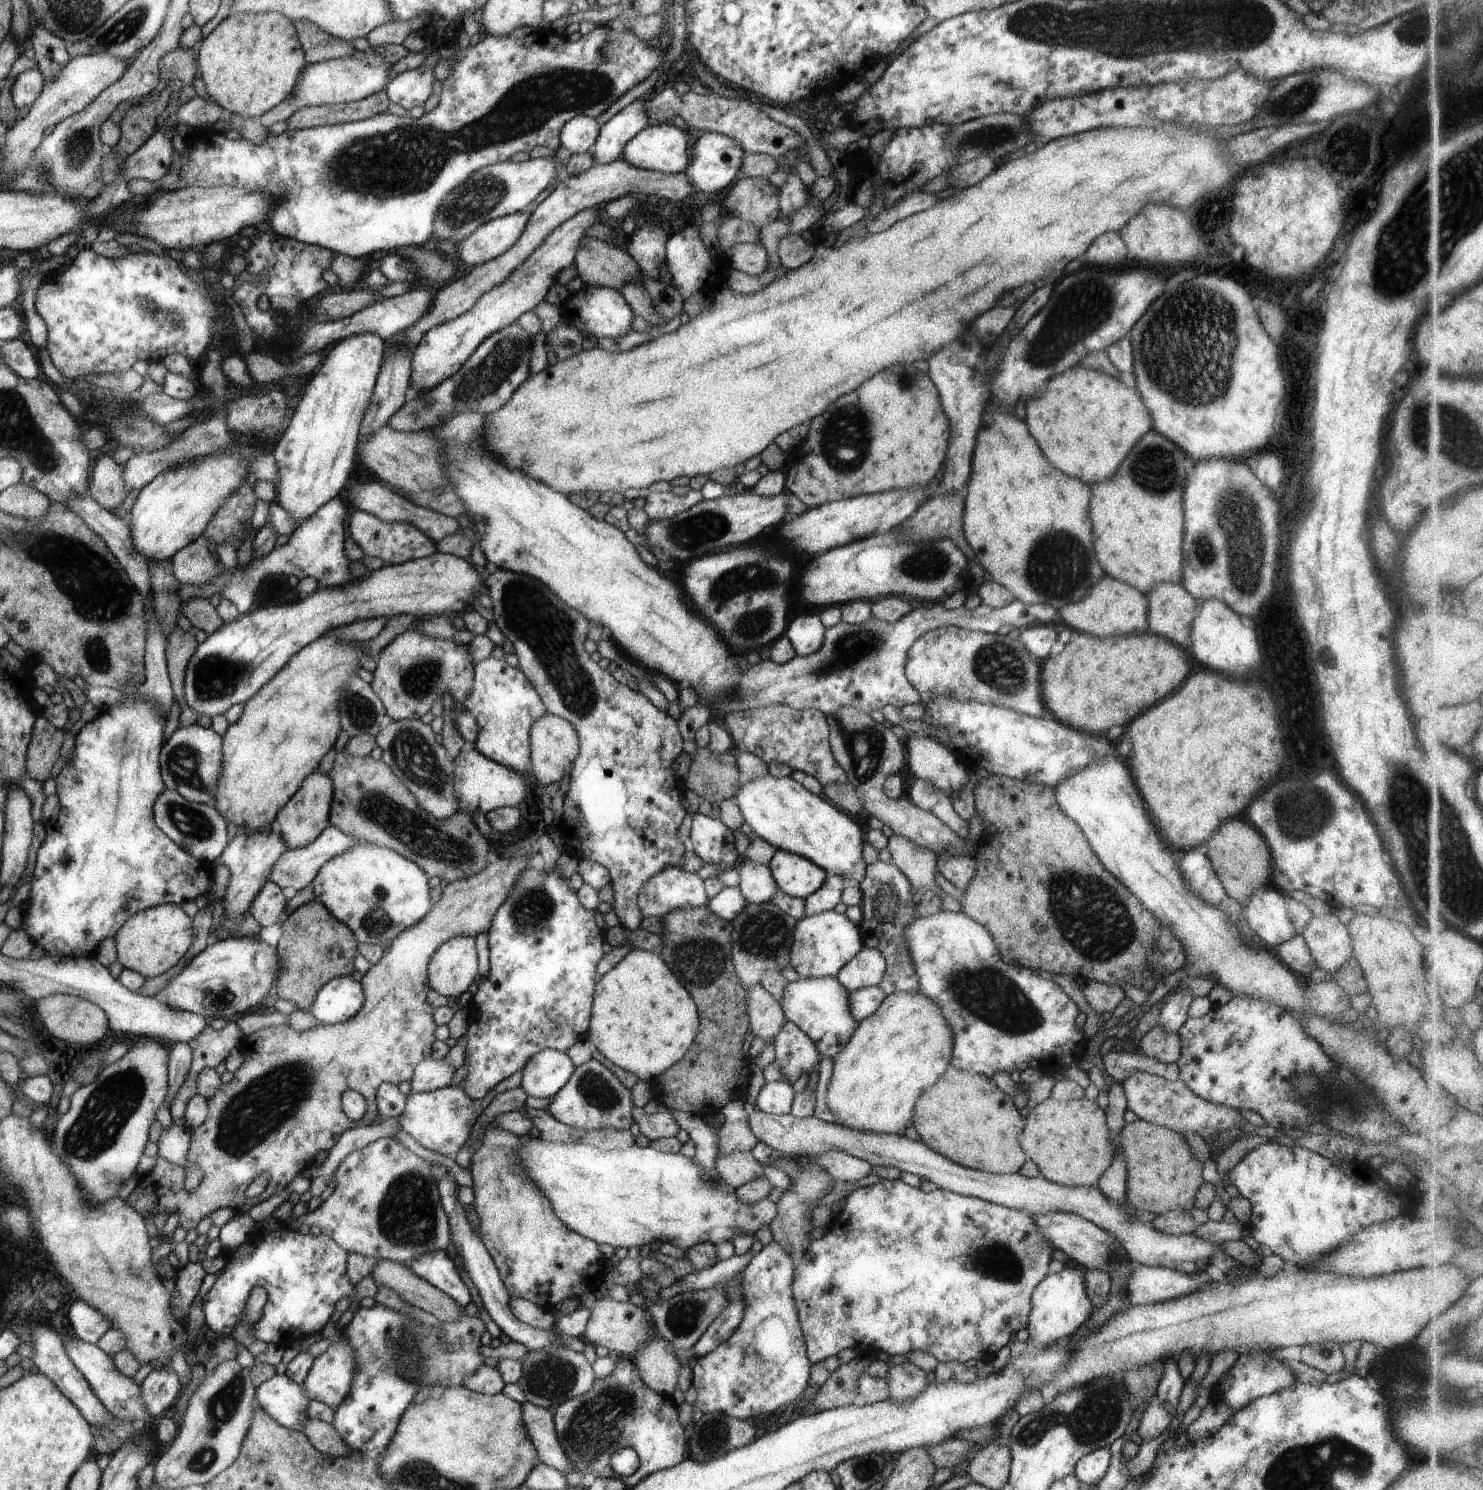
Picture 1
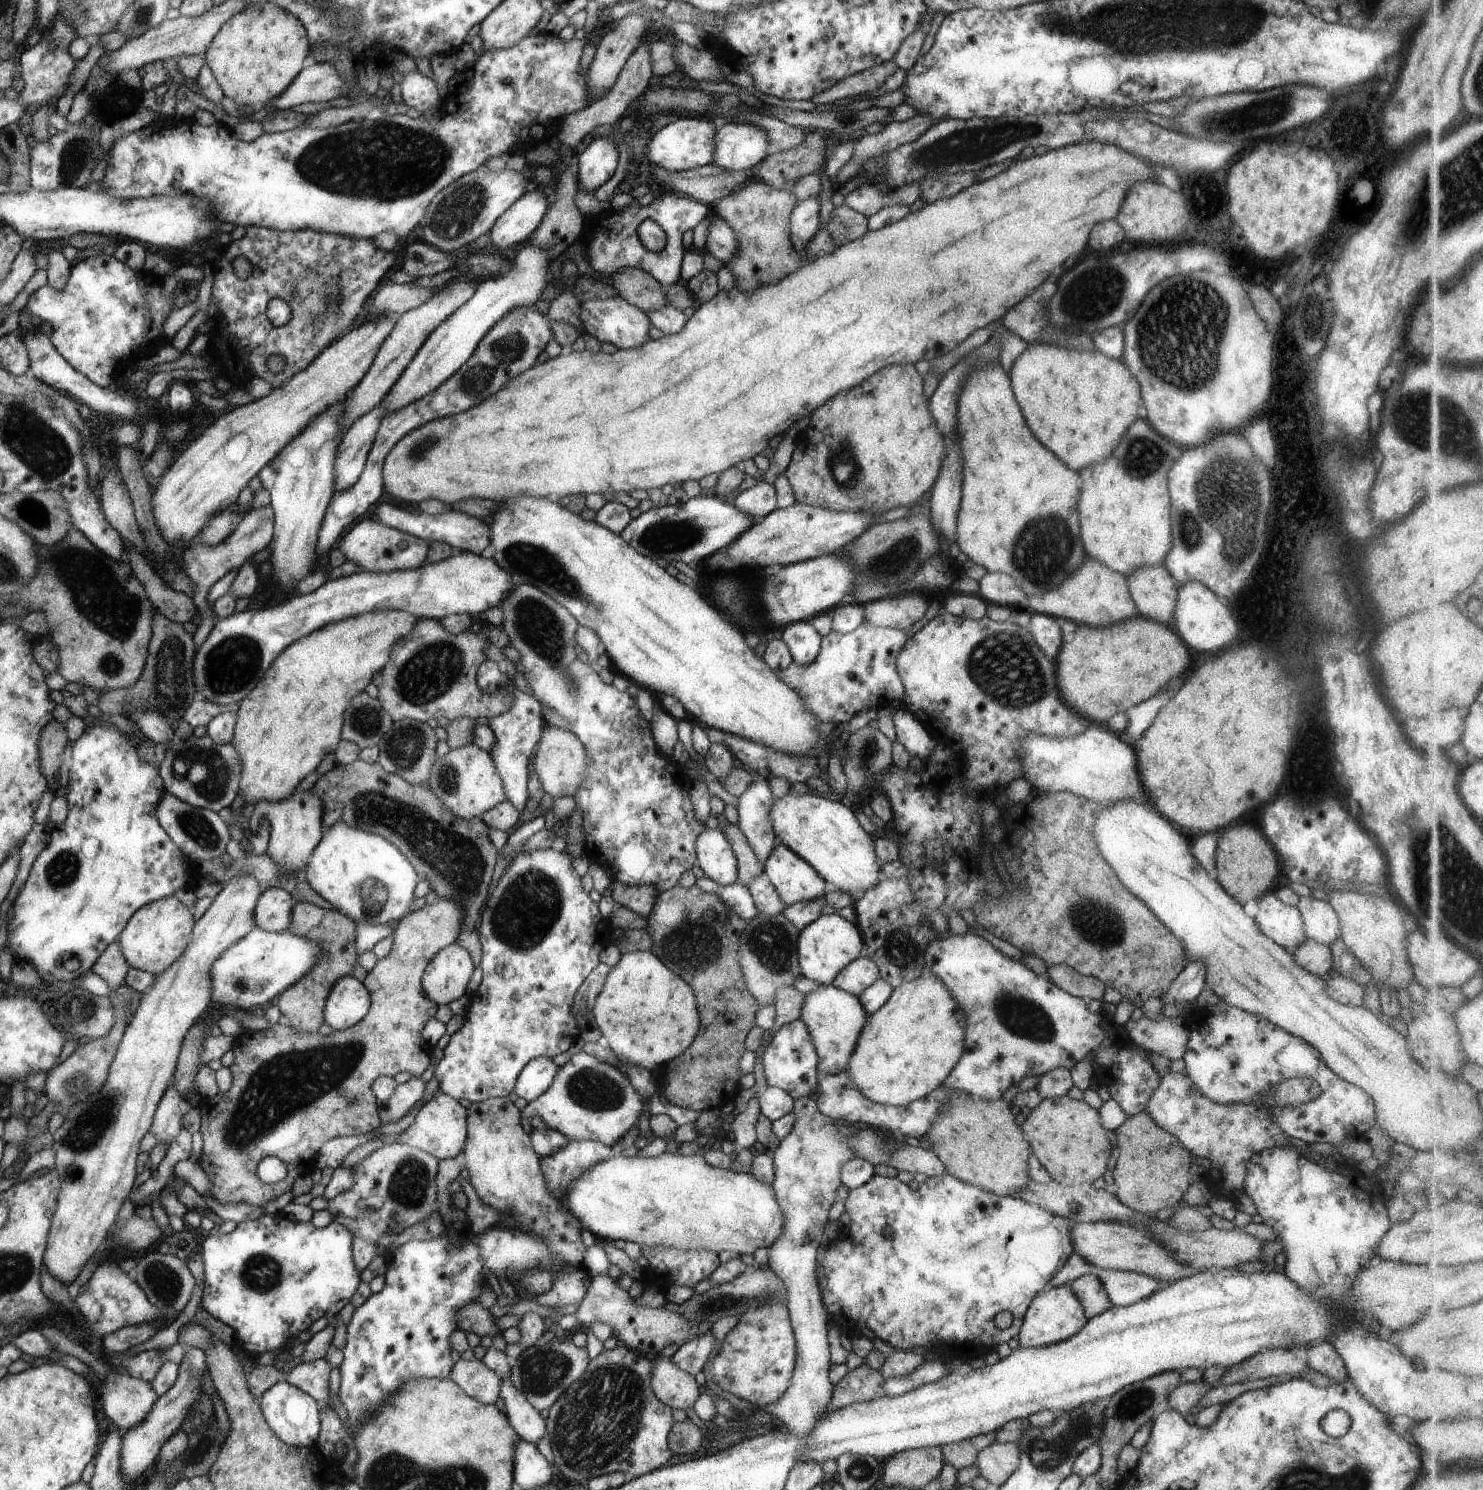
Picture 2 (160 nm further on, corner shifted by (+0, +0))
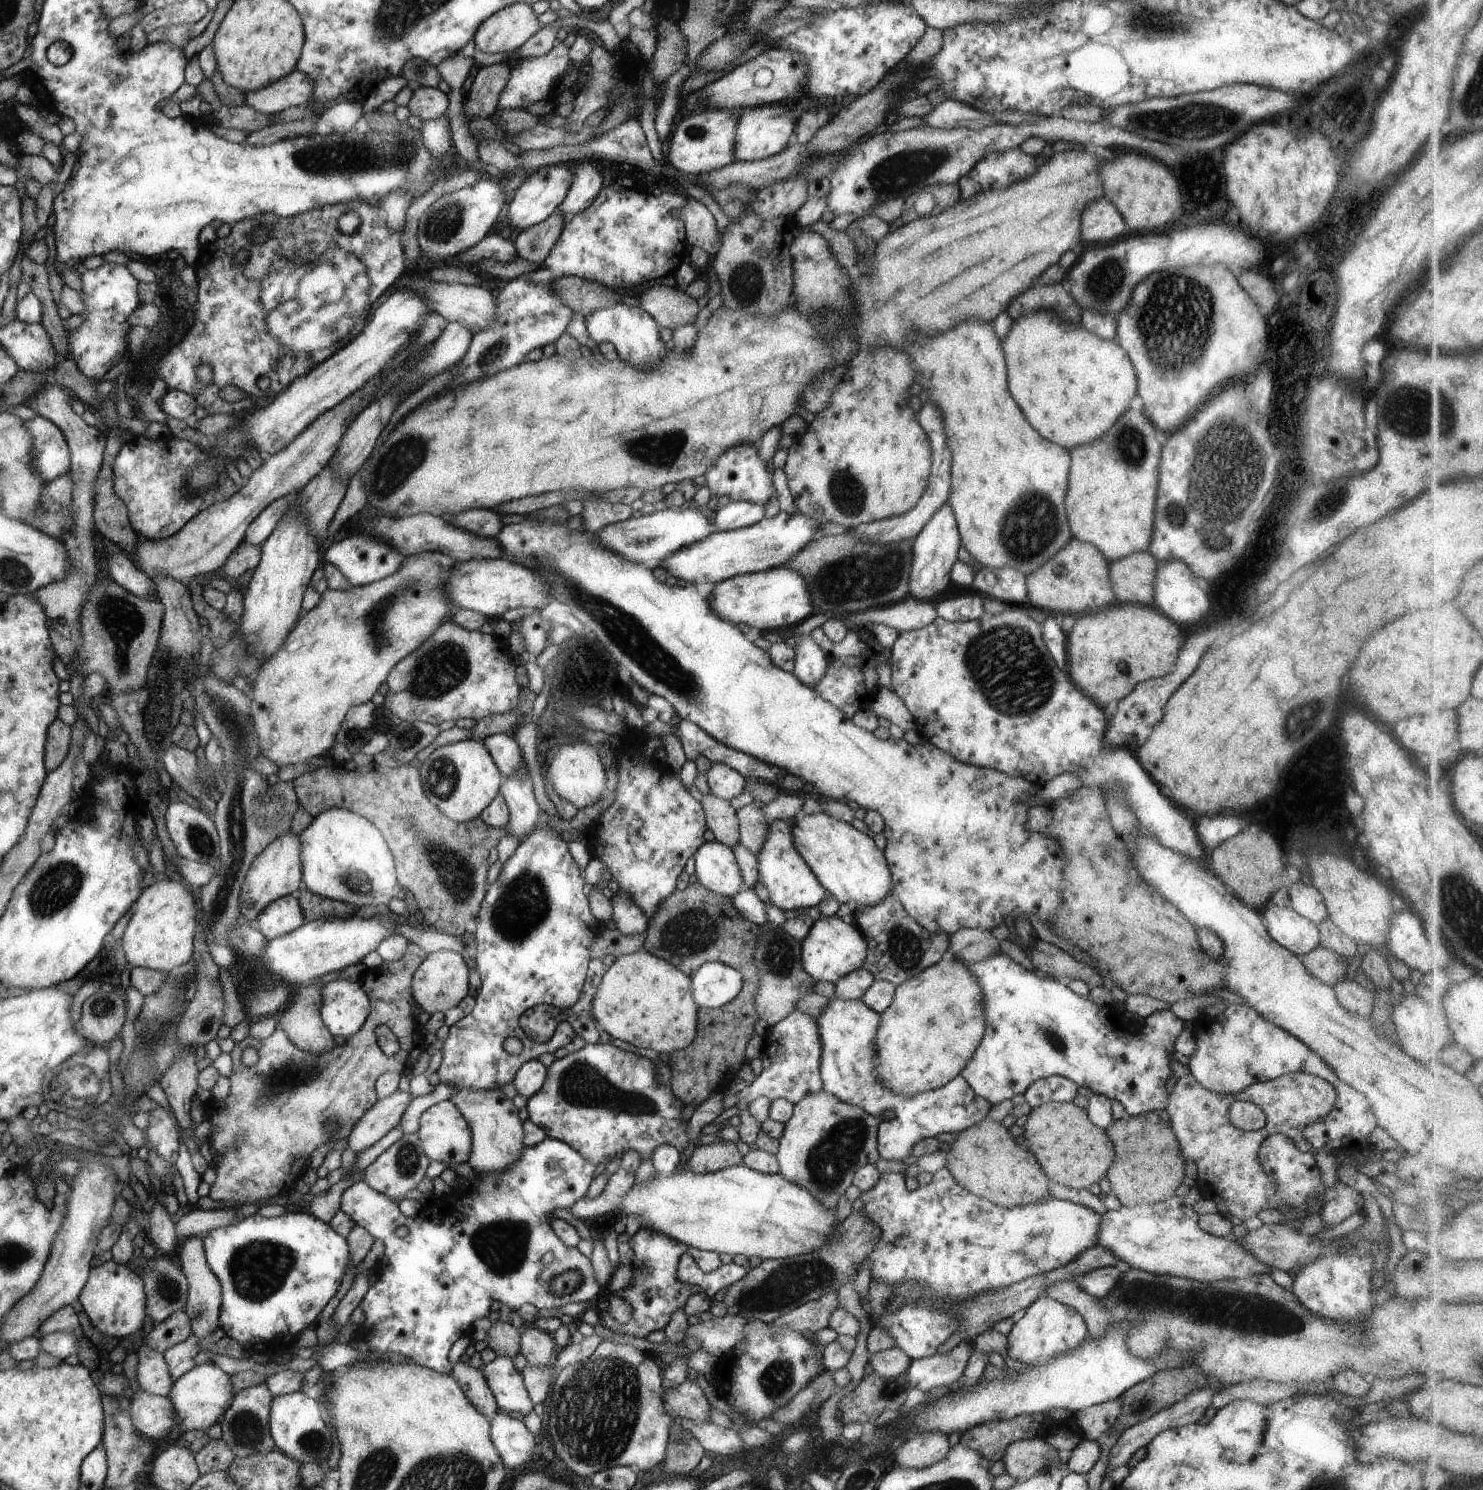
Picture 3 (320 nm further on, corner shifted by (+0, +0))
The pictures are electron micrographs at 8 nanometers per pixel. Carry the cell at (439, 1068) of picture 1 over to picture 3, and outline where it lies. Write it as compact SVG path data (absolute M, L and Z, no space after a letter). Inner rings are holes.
M400 1090L377 1101L377 1104L357 1122L352 1133L348 1135L346 1148L358 1154L376 1144L400 1123L402 1115L411 1101L410 1092L404 1093Z

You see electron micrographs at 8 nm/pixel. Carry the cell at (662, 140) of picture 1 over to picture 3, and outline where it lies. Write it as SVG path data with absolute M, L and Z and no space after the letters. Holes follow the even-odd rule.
M734 109L707 110L686 115L678 124L673 124L674 134L667 150L667 160L684 175L702 175L728 166L735 161L735 144L737 141L737 122L740 112Z

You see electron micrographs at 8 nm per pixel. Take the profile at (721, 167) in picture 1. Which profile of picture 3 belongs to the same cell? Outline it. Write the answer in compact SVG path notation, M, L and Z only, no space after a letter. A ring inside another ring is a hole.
M783 103L757 106L740 112L737 122L737 141L735 144L735 160L759 161L783 151L793 142L793 134L797 125L794 116L795 107Z

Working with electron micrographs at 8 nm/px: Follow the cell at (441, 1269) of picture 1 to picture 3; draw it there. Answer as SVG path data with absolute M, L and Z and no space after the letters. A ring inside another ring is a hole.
M546 1137L542 1142L539 1142L534 1147L526 1147L523 1150L522 1156L513 1164L510 1165L506 1170L501 1171L490 1171L489 1173L480 1173L476 1178L474 1178L470 1184L470 1187L464 1191L464 1196L460 1196L457 1192L451 1192L449 1195L444 1195L443 1197L432 1197L430 1203L425 1207L422 1207L420 1213L414 1217L405 1216L398 1208L398 1203L390 1198L387 1194L381 1193L380 1191L374 1190L367 1182L359 1181L352 1186L349 1186L341 1196L341 1210L345 1212L354 1220L354 1222L363 1229L366 1229L375 1238L382 1239L385 1244L383 1260L379 1261L377 1266L378 1278L374 1284L370 1285L368 1292L364 1295L364 1298L359 1304L365 1314L365 1322L360 1327L360 1338L368 1342L372 1349L370 1351L378 1352L393 1352L404 1354L410 1359L409 1363L418 1363L423 1367L430 1367L439 1373L450 1373L452 1366L448 1362L448 1352L452 1348L452 1344L464 1336L464 1334L470 1334L472 1329L472 1324L478 1318L484 1318L484 1316L489 1315L491 1309L496 1305L507 1304L511 1309L517 1309L519 1306L525 1304L531 1304L537 1309L542 1310L542 1308L560 1308L565 1304L570 1304L570 1302L588 1302L589 1304L597 1299L598 1294L600 1294L600 1288L598 1278L595 1275L595 1268L593 1262L581 1254L577 1248L572 1250L568 1248L566 1244L550 1228L550 1218L552 1218L552 1212L558 1210L558 1208L570 1208L574 1202L578 1202L580 1198L585 1198L586 1192L588 1192L588 1186L592 1182L592 1174L594 1174L594 1168L596 1164L586 1159L585 1156L581 1155L574 1147L571 1147L569 1143L562 1142L558 1139L553 1139ZM399 1226L406 1226L408 1228L408 1234L403 1238L394 1235L394 1231ZM568 1270L578 1270L582 1275L582 1280L572 1293L566 1294L564 1296L556 1296L550 1292L550 1284L556 1276Z

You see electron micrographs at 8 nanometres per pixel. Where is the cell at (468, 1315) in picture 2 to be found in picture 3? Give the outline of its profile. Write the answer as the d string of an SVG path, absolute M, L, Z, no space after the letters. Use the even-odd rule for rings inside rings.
M497 1320L488 1330L486 1342L498 1357L508 1357L513 1360L521 1352L521 1336L522 1329L515 1328L511 1323Z

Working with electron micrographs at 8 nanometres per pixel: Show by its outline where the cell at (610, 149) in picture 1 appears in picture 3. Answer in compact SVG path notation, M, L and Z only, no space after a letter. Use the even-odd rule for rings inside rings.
M583 161L574 166L575 180L559 210L566 222L572 220L579 212L584 212L604 186L600 163Z

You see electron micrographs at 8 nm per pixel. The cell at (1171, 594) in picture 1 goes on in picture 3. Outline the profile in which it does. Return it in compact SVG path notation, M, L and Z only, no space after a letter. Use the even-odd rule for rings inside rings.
M1147 550L1109 562L1109 579L1118 604L1152 604L1157 562Z

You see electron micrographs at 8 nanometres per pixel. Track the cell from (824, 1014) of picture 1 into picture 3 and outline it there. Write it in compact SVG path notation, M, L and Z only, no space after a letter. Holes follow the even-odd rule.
M833 996L816 1020L823 1046L819 1070L823 1089L879 1118L877 1149L881 1159L904 1160L920 1140L946 1132L962 1132L987 1117L991 1102L978 1096L960 1075L937 1089L913 1095L895 1093L885 1087L877 1073L876 1037L881 1014L864 1001L845 1001Z

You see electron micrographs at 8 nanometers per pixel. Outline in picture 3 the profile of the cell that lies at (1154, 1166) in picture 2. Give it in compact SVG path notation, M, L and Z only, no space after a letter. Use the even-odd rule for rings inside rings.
M1165 1110L1112 1121L1106 1128L1106 1134L1114 1145L1116 1156L1105 1175L1122 1207L1154 1204L1175 1195L1176 1188L1183 1183L1186 1162Z

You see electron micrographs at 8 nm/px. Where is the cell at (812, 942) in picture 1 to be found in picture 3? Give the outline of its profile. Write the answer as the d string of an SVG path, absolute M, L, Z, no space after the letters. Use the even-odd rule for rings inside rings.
M836 915L814 921L808 936L801 942L802 968L815 981L824 980L835 984L837 980L862 967L867 956L868 947L859 927L845 923Z

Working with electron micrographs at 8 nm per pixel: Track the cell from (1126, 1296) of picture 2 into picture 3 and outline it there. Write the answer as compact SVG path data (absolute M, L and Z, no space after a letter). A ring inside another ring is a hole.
M1102 1267L1075 1276L1073 1281L1090 1296L1101 1299L1115 1287L1120 1277L1123 1278L1122 1272L1123 1267Z

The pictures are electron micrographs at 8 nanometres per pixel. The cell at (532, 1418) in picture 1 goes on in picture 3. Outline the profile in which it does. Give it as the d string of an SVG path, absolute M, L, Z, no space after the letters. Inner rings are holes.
M497 1356L492 1362L483 1363L479 1369L502 1411L518 1411L526 1416L533 1410L535 1404L530 1400L522 1375L511 1358Z

